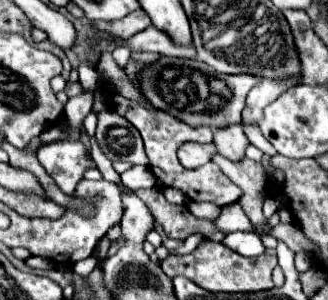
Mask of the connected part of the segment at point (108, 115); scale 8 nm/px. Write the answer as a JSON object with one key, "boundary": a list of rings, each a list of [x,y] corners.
{"boundary":[[[108,109],[98,115],[96,141],[110,161],[130,161],[134,165],[146,165],[144,145],[140,133],[128,119]]]}

